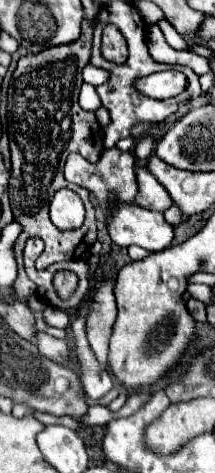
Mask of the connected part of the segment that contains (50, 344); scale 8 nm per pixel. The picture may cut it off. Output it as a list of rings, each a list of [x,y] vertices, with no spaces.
[[[39,332],[37,336],[37,348],[41,354],[45,354],[49,360],[53,360],[55,364],[65,366],[69,362],[69,346],[67,340],[57,340],[53,336],[47,336],[43,332]]]

